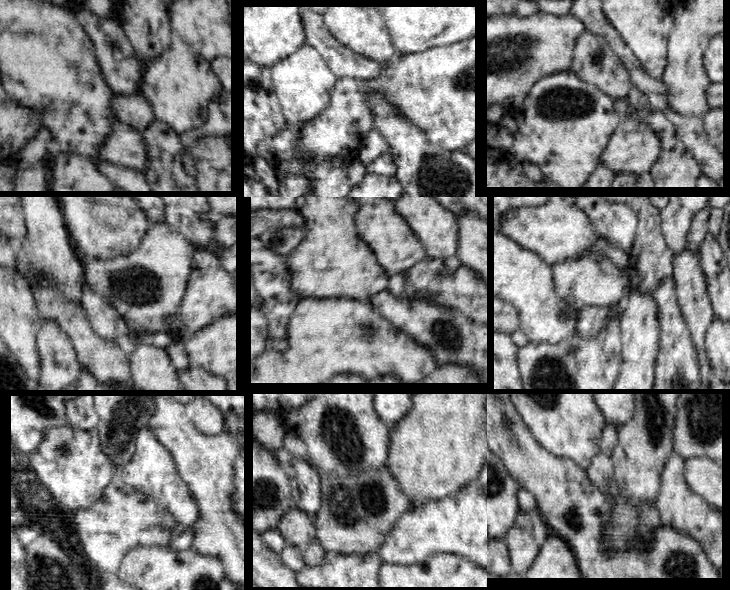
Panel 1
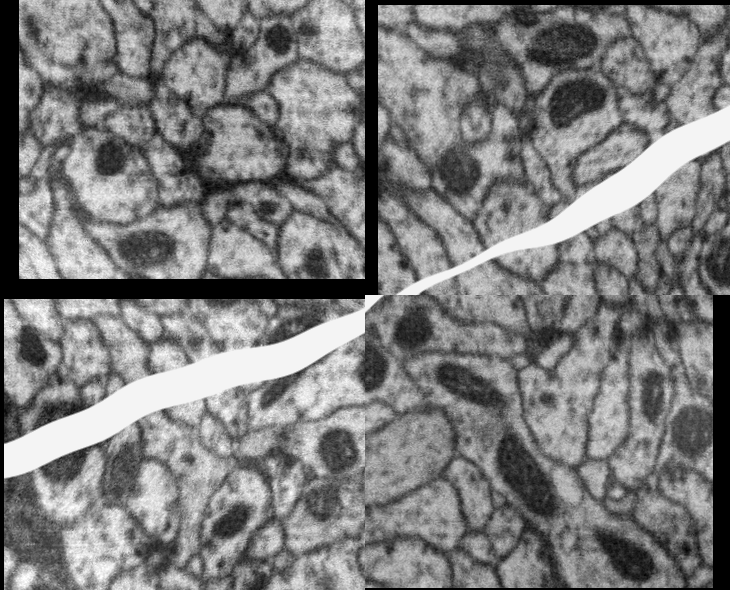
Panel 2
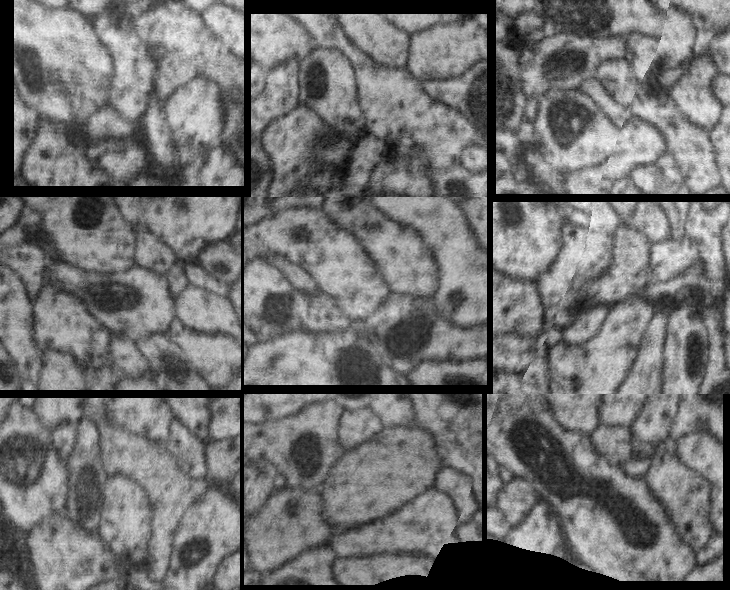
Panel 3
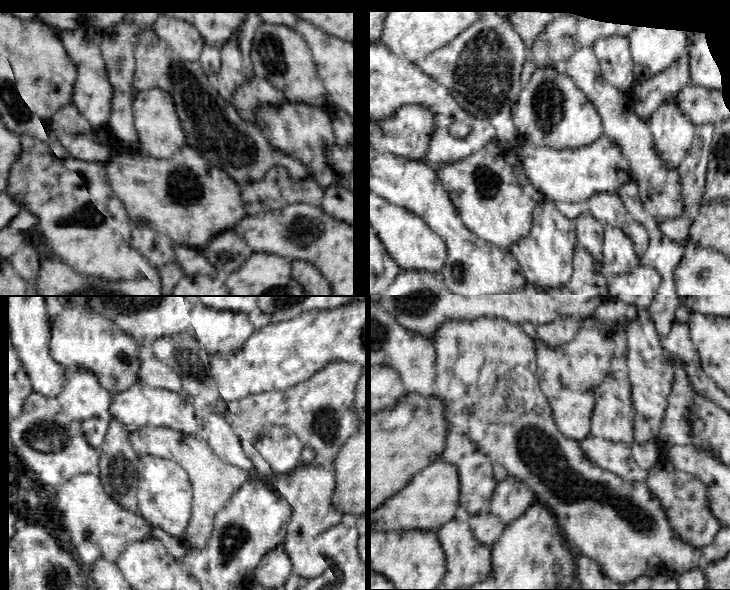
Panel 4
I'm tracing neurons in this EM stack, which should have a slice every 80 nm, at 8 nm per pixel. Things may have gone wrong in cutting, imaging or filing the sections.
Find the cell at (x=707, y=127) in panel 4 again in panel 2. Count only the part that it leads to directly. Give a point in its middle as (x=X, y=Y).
(x=713, y=181)

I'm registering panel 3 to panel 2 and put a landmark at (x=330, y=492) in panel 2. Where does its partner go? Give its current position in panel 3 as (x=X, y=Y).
(x=298, y=501)

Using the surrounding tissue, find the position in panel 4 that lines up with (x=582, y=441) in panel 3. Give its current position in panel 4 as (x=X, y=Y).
(x=579, y=445)

